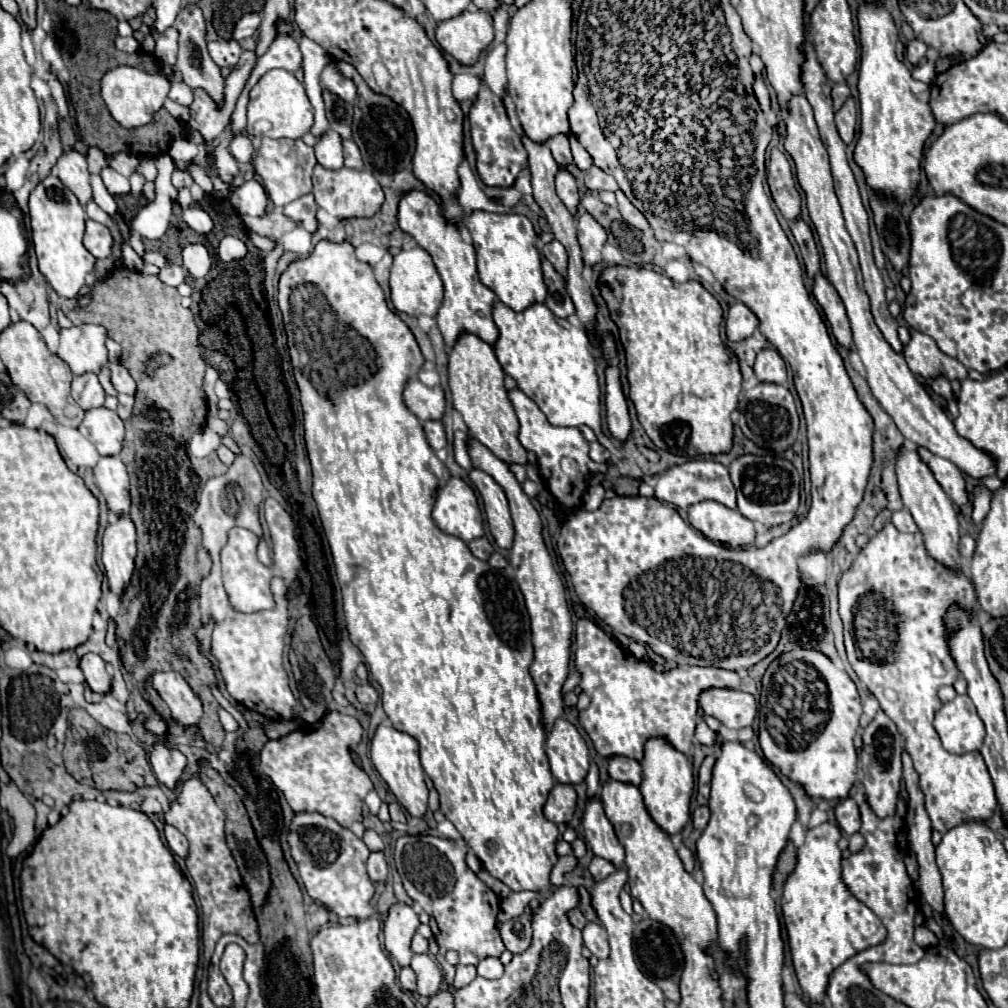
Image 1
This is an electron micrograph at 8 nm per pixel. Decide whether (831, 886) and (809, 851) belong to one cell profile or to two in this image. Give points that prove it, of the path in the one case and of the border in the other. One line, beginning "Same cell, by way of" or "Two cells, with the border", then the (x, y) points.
Same cell, by way of (821, 880)

